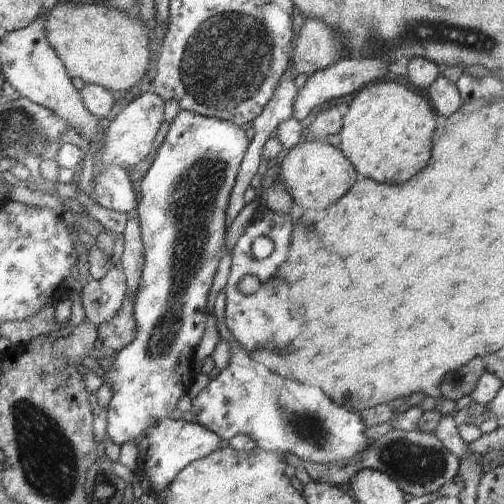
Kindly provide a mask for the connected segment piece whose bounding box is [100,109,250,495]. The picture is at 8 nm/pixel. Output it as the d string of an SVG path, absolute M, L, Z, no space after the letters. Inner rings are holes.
M180 109L142 180L139 204L134 214L145 245L145 266L134 308L137 334L129 346L113 354L116 356L114 363L108 372L101 371L100 377L113 393L106 409L106 436L116 445L132 442L138 447L138 467L146 466L148 473L143 475L148 475L150 493L155 495L162 495L188 464L219 450L221 439L215 433L197 423L172 420L170 413L177 408L180 398L188 393L196 374L192 362L205 332L207 297L226 239L225 211L238 170L250 145L245 131L244 127L232 121Z

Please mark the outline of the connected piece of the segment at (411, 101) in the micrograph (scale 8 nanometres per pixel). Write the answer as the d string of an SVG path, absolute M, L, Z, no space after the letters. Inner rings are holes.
M376 81L356 94L350 104L350 110L343 116L343 128L339 133L340 145L338 148L348 158L361 178L385 184L404 184L426 168L431 158L438 118L438 116L434 116L434 110L426 99L396 81Z

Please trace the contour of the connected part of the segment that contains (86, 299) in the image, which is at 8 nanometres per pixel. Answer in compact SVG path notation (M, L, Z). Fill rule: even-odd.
M120 265L111 267L100 281L88 281L81 299L89 322L98 327L112 320L122 307L126 290L127 279Z

